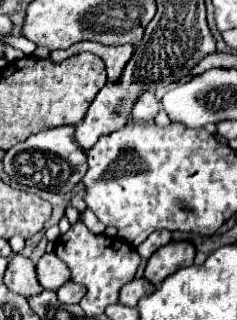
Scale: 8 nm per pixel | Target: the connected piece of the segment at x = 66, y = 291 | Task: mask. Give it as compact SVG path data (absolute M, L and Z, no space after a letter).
M69 280L57 290L57 296L59 296L61 304L79 304L81 298L85 296L85 286L75 284L75 282Z

